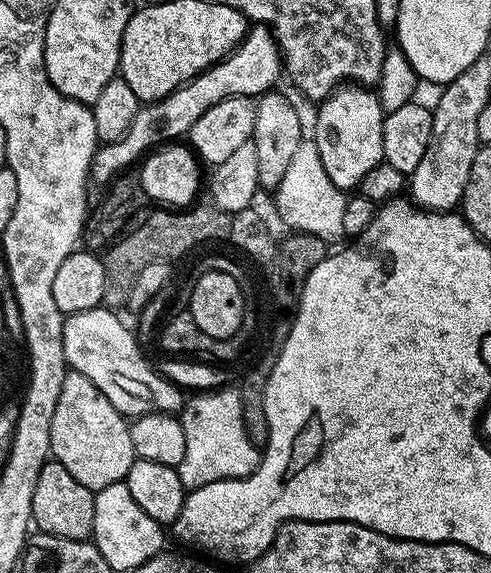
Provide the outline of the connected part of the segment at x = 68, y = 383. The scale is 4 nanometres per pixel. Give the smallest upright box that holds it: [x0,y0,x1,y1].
[50,370,138,494]

